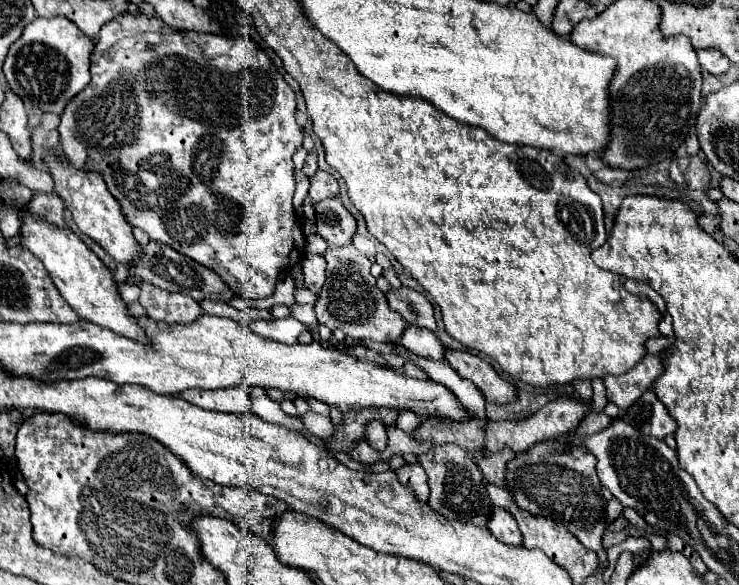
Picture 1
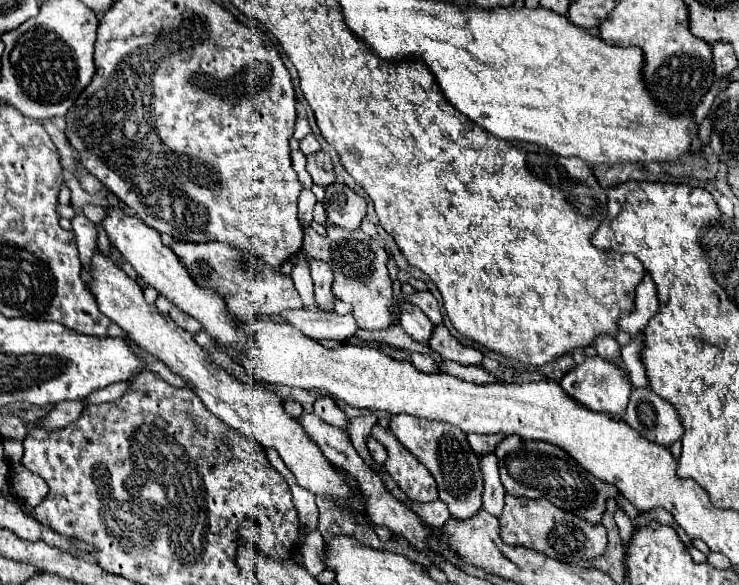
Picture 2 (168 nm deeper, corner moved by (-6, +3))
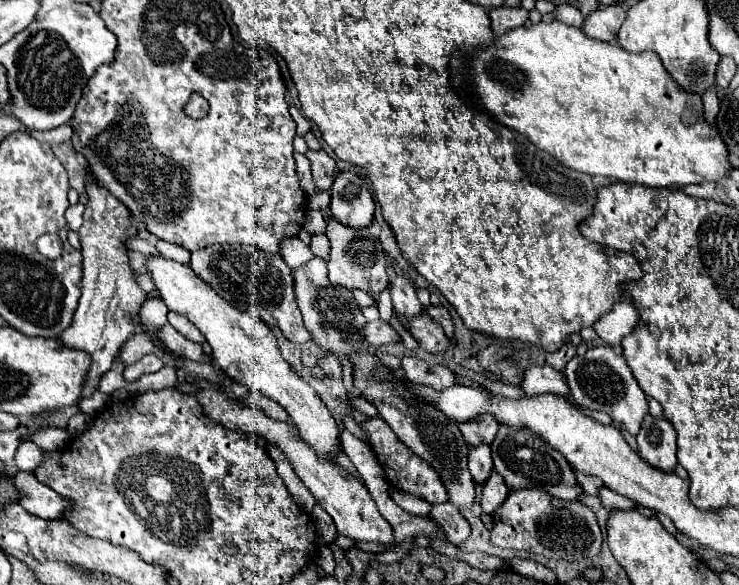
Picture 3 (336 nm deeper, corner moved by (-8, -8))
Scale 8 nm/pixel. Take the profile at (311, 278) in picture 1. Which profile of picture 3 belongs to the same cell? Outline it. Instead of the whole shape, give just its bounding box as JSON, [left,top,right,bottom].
[292,257,476,511]

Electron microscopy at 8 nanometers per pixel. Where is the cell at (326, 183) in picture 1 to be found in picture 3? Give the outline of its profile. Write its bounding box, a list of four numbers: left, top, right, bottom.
[306,151,336,189]

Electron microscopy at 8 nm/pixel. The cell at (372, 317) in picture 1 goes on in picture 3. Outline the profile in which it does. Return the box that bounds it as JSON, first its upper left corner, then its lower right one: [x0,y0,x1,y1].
[326,217,388,293]

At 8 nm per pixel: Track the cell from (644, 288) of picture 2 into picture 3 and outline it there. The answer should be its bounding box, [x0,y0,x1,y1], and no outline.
[594,299,638,349]

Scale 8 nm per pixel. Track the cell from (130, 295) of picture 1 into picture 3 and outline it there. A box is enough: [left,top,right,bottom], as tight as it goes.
[140,299,168,331]

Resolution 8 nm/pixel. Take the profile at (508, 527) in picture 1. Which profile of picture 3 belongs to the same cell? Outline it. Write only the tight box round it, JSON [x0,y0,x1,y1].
[468,443,492,483]

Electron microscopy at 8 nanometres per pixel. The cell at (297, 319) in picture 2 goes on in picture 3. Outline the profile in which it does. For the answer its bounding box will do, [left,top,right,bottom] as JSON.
[364,321,402,345]

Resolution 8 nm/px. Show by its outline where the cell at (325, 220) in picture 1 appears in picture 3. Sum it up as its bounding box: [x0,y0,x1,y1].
[330,171,376,227]

